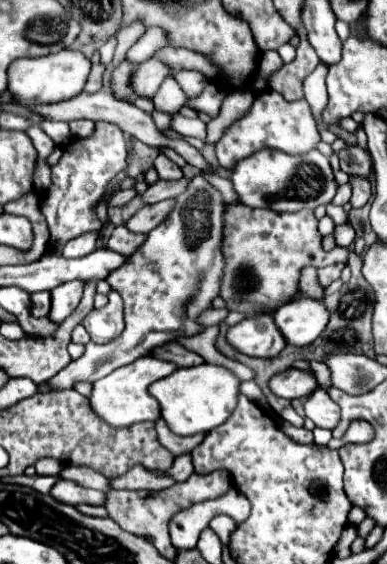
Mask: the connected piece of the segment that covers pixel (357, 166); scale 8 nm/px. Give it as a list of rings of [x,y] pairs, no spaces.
[[[345,147],[339,151],[341,171],[345,171],[351,177],[369,177],[371,171],[371,157],[361,147]]]

